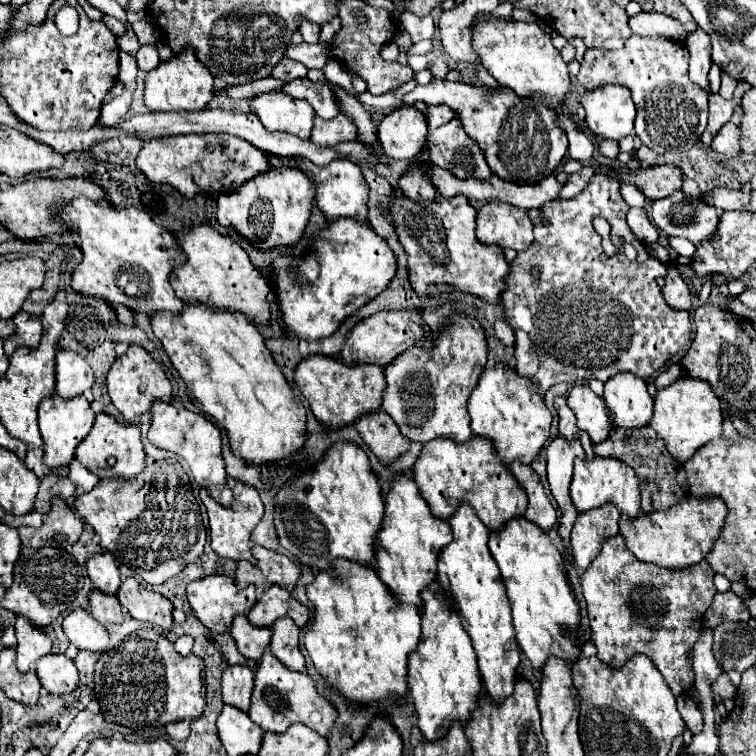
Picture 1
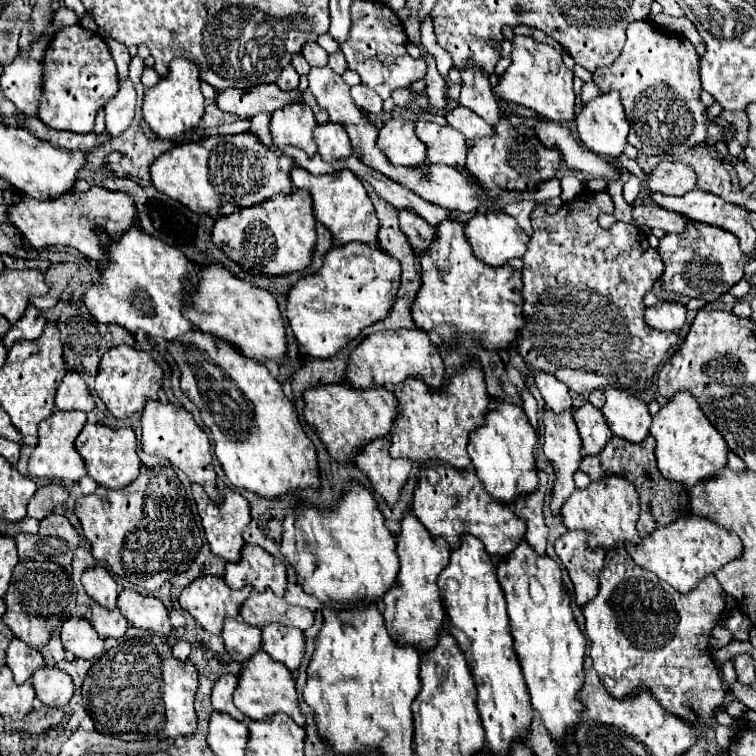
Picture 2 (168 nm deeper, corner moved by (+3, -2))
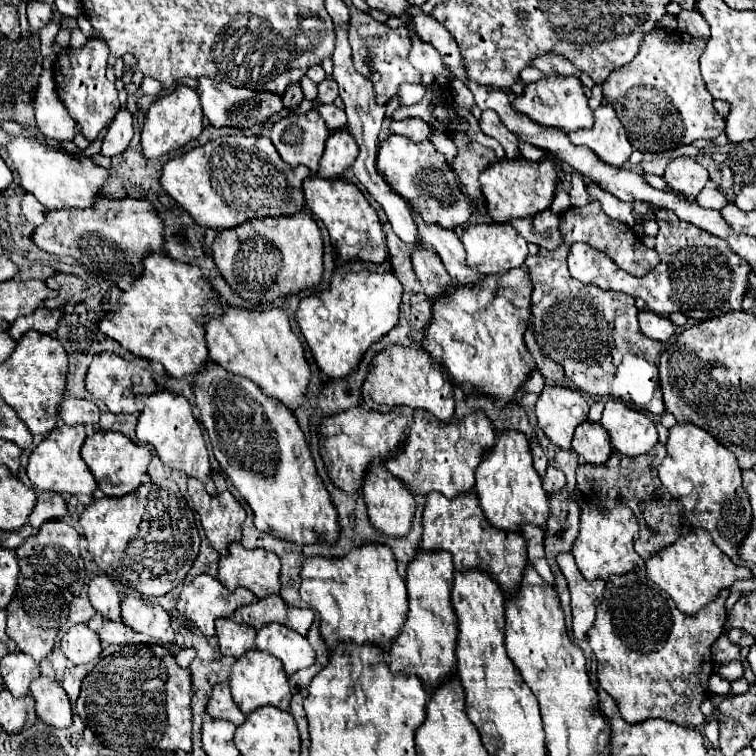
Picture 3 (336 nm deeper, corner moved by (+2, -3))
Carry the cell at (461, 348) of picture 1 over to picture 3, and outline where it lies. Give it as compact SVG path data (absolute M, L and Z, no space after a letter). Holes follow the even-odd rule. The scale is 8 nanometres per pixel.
M416 411L406 445L402 445L402 449L398 449L398 453L386 461L386 469L398 477L414 495L428 495L430 491L438 491L452 499L474 489L474 471L482 463L484 455L494 447L494 441L496 437L492 423L482 411L444 425L442 421L434 421L430 413Z

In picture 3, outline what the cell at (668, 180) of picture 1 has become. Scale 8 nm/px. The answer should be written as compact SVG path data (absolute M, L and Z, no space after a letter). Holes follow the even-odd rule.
M676 157L668 163L664 179L674 191L682 191L688 199L694 199L710 181L710 175L694 157Z

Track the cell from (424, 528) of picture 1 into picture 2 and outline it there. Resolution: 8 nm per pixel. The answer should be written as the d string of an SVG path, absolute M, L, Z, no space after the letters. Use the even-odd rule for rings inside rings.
M405 512L401 520L401 530L397 534L397 556L401 560L397 586L383 594L383 616L389 634L399 644L413 644L417 650L429 650L437 642L437 634L443 628L445 612L441 604L441 594L437 588L437 576L449 562L451 546L441 536L429 534L429 530L419 522L413 512Z

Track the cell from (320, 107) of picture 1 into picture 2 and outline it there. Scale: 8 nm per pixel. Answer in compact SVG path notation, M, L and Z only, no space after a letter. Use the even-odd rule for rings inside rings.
M259 84L253 88L245 88L245 90L237 90L237 88L221 90L217 96L217 106L223 112L233 112L233 114L239 114L241 118L249 118L259 112L273 112L293 102L307 104L313 110L319 124L325 124L329 120L327 112L317 104L315 96L309 90L305 92L299 92L297 88L281 90L277 84Z

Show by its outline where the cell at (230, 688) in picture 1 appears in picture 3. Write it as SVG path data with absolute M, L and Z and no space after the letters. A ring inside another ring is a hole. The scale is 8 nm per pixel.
M226 683L214 685L214 691L212 691L210 701L206 705L206 713L214 719L226 719L234 725L242 725L246 719L244 713L234 703L234 699L230 697L230 687Z

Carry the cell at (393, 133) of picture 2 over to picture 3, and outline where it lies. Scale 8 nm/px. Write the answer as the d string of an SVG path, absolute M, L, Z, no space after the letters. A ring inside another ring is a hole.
M390 135L386 141L382 141L378 149L376 167L384 181L394 189L394 193L404 197L410 203L412 211L430 225L456 229L466 225L476 211L476 203L466 199L464 193L458 189L456 173L448 165L446 157L438 153L430 141L414 143L402 135Z

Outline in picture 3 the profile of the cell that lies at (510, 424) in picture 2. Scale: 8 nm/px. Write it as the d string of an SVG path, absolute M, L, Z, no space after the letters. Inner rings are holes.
M506 431L496 437L494 449L476 469L476 495L486 521L494 529L520 533L522 525L538 525L546 529L550 517L548 493L542 489L542 479L532 465L528 437L518 431Z

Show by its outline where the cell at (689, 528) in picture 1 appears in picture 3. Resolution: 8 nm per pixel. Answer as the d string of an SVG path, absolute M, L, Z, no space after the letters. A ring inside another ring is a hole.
M694 529L690 535L680 537L670 545L670 549L662 549L658 557L646 561L644 569L638 573L646 575L666 591L684 615L696 615L702 607L714 601L722 589L730 589L736 581L752 579L752 571L748 567L734 565L716 545L712 545L710 535L704 529Z

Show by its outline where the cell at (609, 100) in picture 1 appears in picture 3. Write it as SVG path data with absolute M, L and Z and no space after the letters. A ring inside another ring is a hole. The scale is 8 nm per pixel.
M600 105L594 111L594 127L572 133L570 141L592 149L600 161L612 167L622 167L634 151L612 105Z

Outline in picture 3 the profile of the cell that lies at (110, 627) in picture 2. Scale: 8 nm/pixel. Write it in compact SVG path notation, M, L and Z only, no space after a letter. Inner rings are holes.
M104 619L103 626L99 630L98 635L103 647L111 644L125 646L132 643L135 632L123 623Z

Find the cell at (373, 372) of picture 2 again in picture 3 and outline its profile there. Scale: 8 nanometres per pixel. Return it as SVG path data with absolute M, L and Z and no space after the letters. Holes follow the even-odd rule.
M394 347L376 355L374 365L370 369L370 377L362 387L362 401L366 409L372 411L384 409L378 413L390 413L394 407L402 407L402 405L410 409L424 409L444 423L454 417L452 385L454 383L450 383L442 365L438 365L424 349Z

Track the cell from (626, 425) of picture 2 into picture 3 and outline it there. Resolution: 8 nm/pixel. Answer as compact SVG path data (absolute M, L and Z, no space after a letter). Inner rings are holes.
M616 399L606 401L600 425L608 431L612 447L628 457L644 455L658 443L656 423Z

